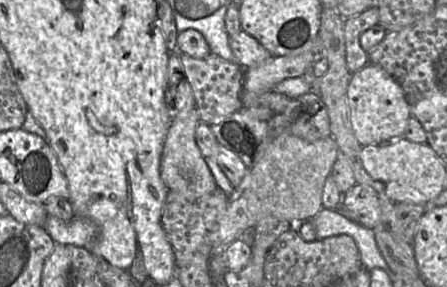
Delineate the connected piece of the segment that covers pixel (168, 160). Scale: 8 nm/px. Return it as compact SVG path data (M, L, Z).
M196 107L181 112L172 119L160 159L160 176L169 192L175 192L177 196L182 196L187 201L196 201L212 194L217 189L209 167L196 144L195 130L199 123Z

